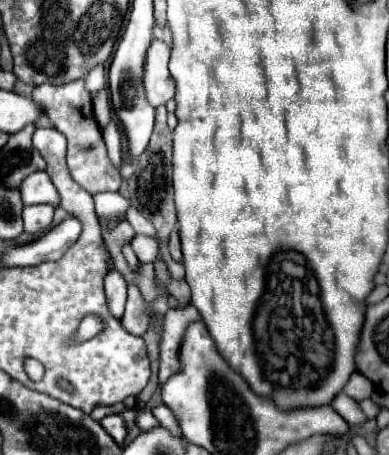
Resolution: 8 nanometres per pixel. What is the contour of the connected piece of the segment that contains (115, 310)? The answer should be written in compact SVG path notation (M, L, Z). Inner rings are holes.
M110 271L104 279L104 289L106 289L106 299L108 299L108 309L110 313L120 319L126 303L126 281L118 271Z

